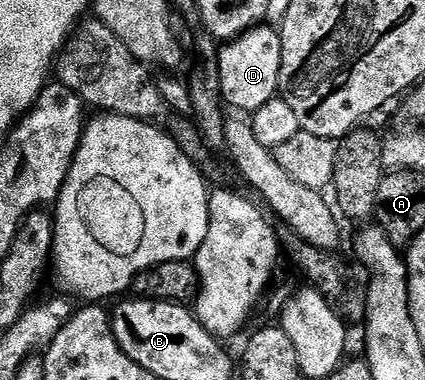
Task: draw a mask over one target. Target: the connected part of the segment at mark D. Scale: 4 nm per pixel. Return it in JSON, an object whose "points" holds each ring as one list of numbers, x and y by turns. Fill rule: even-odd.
{"points":[[266,23,240,34,235,40,229,40,218,50,217,60,219,63,219,78,221,79,221,91,224,102,235,109,240,109,240,114,252,115,259,108,265,106,279,93,279,76,281,75,281,39,280,30,271,28]]}

